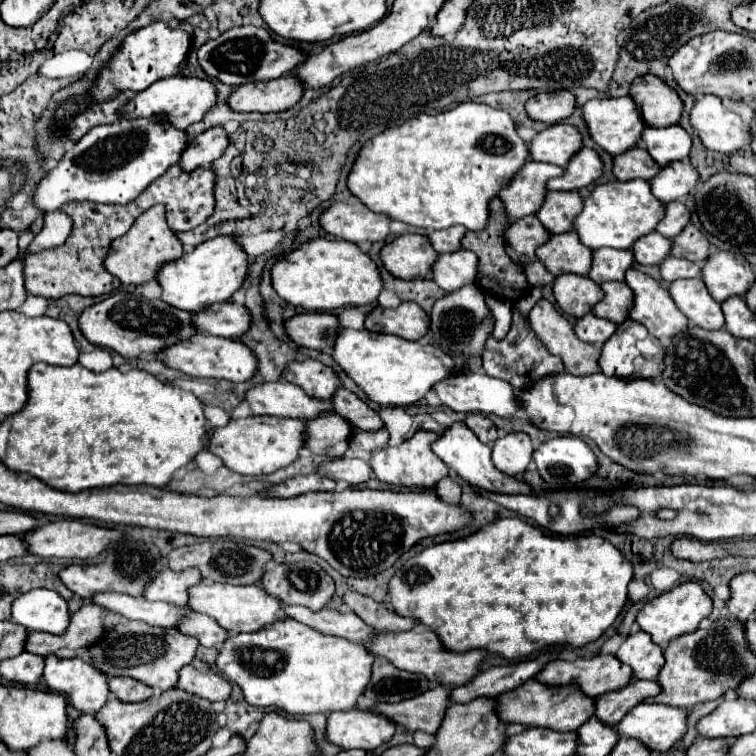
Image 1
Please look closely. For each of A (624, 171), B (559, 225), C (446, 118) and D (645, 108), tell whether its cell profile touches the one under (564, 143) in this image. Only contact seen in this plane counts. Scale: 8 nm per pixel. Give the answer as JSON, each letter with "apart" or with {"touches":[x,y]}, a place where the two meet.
{"A":"apart","B":"apart","C":{"touches":[529,150]},"D":"apart"}

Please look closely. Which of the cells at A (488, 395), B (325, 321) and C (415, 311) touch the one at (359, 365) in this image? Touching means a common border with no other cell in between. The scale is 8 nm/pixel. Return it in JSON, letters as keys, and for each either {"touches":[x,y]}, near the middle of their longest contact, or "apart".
{"A":{"touches":[447,377]},"B":{"touches":[336,340]},"C":{"touches":[390,334]}}

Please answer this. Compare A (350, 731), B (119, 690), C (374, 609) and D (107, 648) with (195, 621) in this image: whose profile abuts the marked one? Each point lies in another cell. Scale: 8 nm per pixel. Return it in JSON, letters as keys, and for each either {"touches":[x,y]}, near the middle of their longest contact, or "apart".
{"A":"apart","B":"apart","C":"apart","D":{"touches":[188,635]}}

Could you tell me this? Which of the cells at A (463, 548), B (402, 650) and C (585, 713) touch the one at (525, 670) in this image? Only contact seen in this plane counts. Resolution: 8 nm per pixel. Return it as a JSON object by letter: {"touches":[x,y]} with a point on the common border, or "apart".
{"A":{"touches":[524,658]},"B":{"touches":[468,681]},"C":{"touches":[514,687]}}

